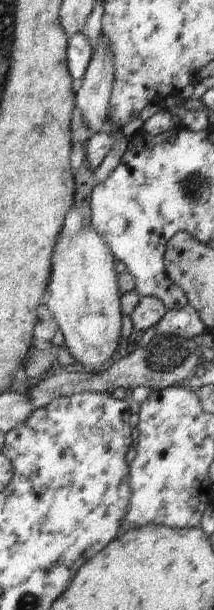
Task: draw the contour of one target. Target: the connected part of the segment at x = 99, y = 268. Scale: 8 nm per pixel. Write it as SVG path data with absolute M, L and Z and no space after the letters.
M92 226L81 227L76 234L68 236L64 233L66 228L58 233L53 253L51 254L51 277L47 286L47 296L44 303L54 315L64 340L73 357L81 362L85 368L91 366L95 372L118 348L121 330L121 294L118 291L118 274L114 266L114 255L104 242L103 236Z

